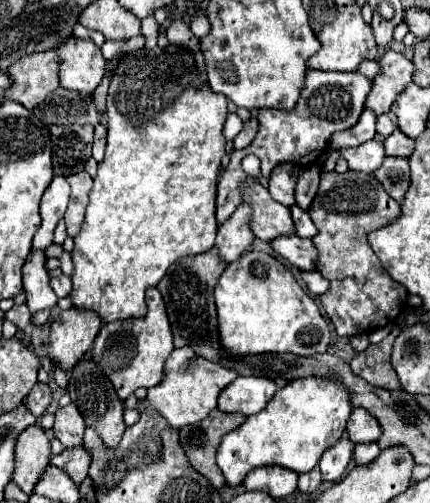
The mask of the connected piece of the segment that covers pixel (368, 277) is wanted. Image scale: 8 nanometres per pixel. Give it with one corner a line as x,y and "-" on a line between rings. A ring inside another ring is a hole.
344,172
320,176
320,188
308,210
318,234
312,238
318,260
316,270
330,282
330,290
320,296
320,302
332,320
338,336
356,336
388,326
406,306
408,292
394,282
366,242
370,230
378,230
400,216
400,204
390,198
372,174

